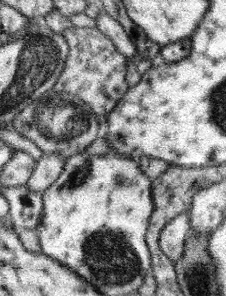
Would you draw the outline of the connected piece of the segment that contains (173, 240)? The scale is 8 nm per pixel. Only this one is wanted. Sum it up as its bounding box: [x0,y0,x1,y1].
[159,212,190,262]

